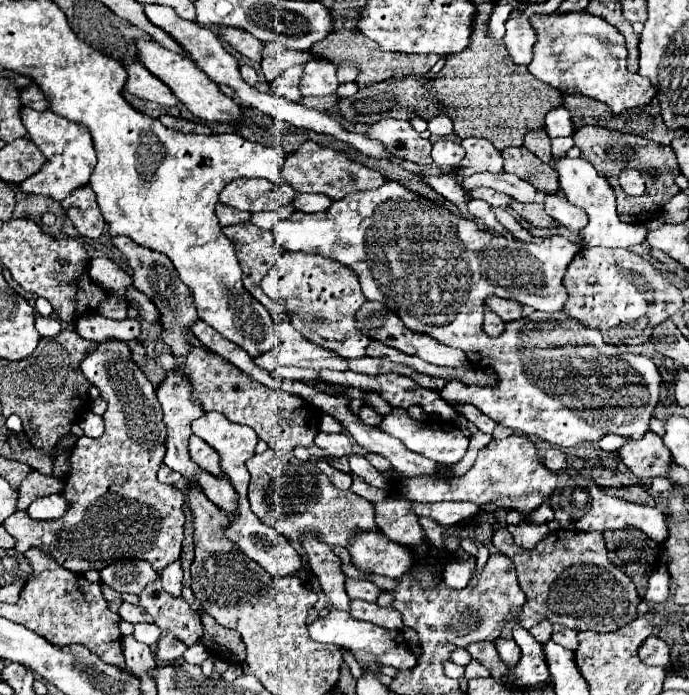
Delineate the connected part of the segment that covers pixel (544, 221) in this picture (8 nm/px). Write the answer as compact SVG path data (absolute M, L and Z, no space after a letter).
M512 200L510 208L536 228L556 228L558 226L550 216L546 216L544 204L522 204L522 202Z

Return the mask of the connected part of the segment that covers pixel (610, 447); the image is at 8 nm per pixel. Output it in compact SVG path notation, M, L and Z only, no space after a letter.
M615 434L605 435L598 441L602 450L608 453L617 452L625 443L625 438Z

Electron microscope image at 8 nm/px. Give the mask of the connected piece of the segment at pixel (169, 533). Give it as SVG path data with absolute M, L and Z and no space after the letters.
M108 340L88 354L84 358L82 372L100 390L102 398L108 402L108 410L102 416L106 426L104 434L100 438L82 436L72 450L70 476L64 478L66 488L62 492L66 500L70 500L72 510L66 516L50 521L33 521L26 510L18 510L4 520L4 526L16 538L14 548L18 552L40 548L46 556L76 574L84 574L86 570L102 570L122 558L148 560L152 568L160 572L180 556L180 544L184 538L184 494L174 486L160 484L156 478L166 454L166 424L162 420L156 390L144 372L132 362L128 344L118 340Z

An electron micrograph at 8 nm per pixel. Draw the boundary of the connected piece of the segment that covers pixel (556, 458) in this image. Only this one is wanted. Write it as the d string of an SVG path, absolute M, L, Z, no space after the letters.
M556 448L556 450L546 450L546 460L544 460L544 464L550 468L550 470L554 470L554 472L558 472L558 470L564 470L566 468L566 454L560 450L560 448Z

